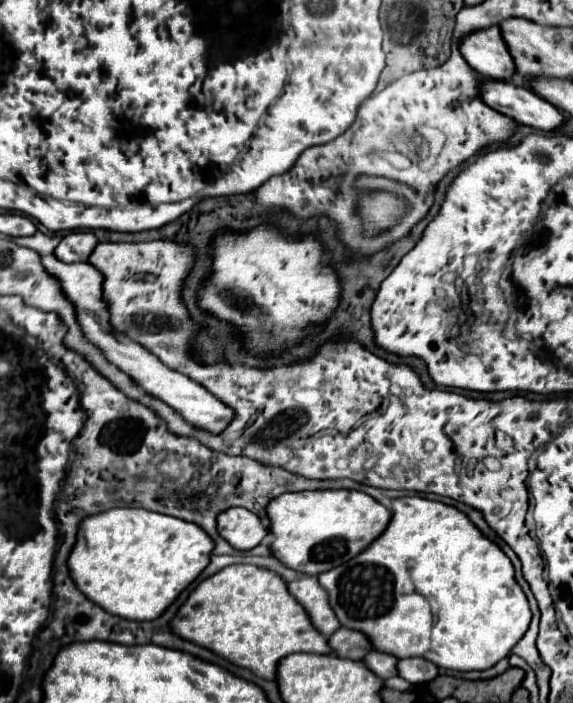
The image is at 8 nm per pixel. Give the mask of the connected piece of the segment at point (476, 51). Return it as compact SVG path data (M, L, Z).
M498 26L470 32L460 40L460 54L484 78L510 80L514 76L514 60L500 36Z

